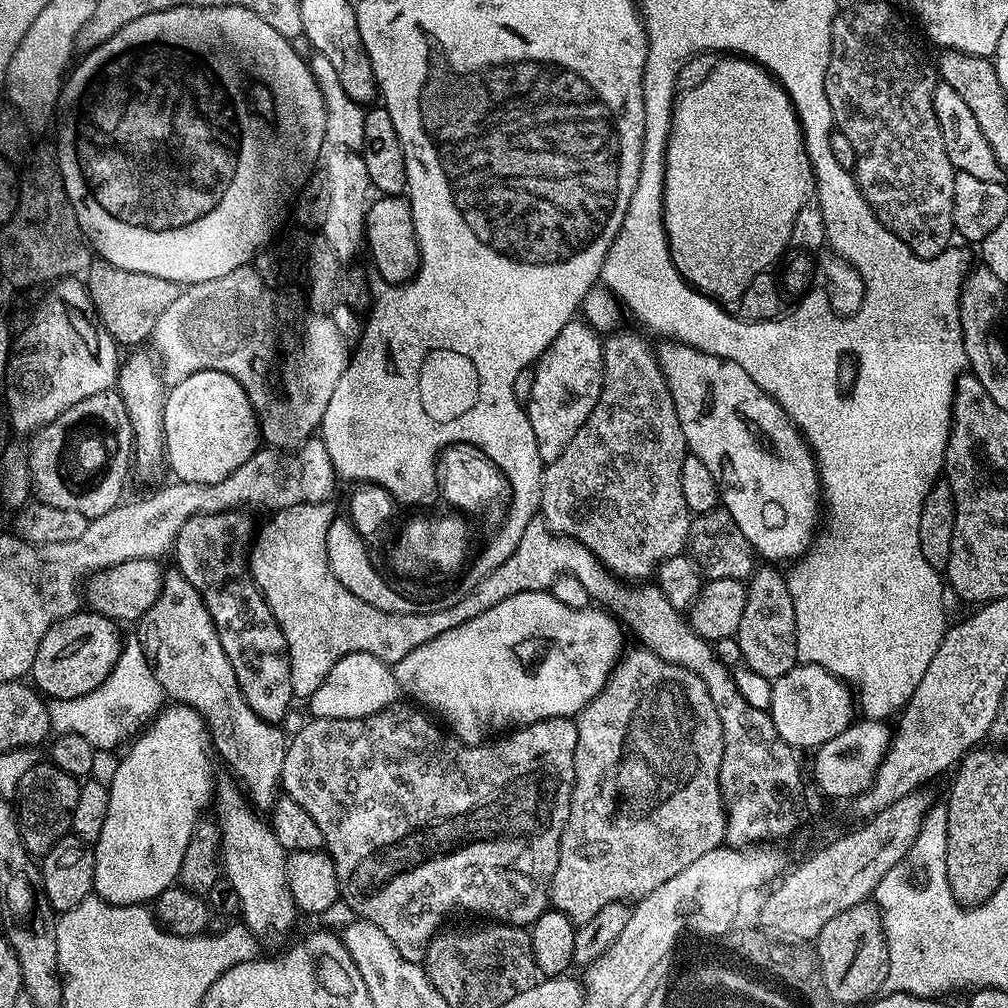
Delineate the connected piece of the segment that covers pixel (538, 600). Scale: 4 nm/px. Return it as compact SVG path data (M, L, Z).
M551 591L514 594L514 598L498 602L486 614L470 618L470 622L454 626L454 630L446 630L446 634L438 634L438 638L426 642L426 646L418 646L418 650L410 650L394 666L396 686L403 695L405 692L410 699L417 700L412 701L417 705L433 708L447 731L463 744L483 744L505 730L537 724L551 716L572 718L579 714L602 690L625 651L619 627L615 615L596 606L562 606Z

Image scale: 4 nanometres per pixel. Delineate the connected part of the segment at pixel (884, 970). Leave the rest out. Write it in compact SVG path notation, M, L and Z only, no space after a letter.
M865 902L842 910L842 914L834 914L814 941L814 955L826 990L837 1005L863 1005L873 999L883 989L888 973L888 943L879 908L875 903Z

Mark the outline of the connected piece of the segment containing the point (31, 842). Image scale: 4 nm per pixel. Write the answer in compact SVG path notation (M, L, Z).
M50 762L35 763L24 772L14 793L14 806L24 846L33 857L43 857L69 831L79 793L77 777L66 774Z

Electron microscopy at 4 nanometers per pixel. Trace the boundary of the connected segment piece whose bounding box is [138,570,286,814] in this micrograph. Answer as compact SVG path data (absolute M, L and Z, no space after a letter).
M179 570L165 571L158 602L154 602L150 610L146 610L146 614L138 621L138 628L140 628L138 633L140 645L148 663L152 665L154 678L158 678L165 697L177 704L190 706L203 717L211 736L211 747L218 756L220 751L221 758L228 763L229 770L233 772L231 775L247 796L248 803L257 813L271 813L278 799L278 789L281 787L280 775L284 761L286 733L283 727L258 718L258 714L250 710L246 698L242 698L238 678L234 678L234 666L230 666L230 658L226 650L222 650L222 642L218 638L218 630L214 626L210 610L206 610L206 602L198 594L196 587Z

